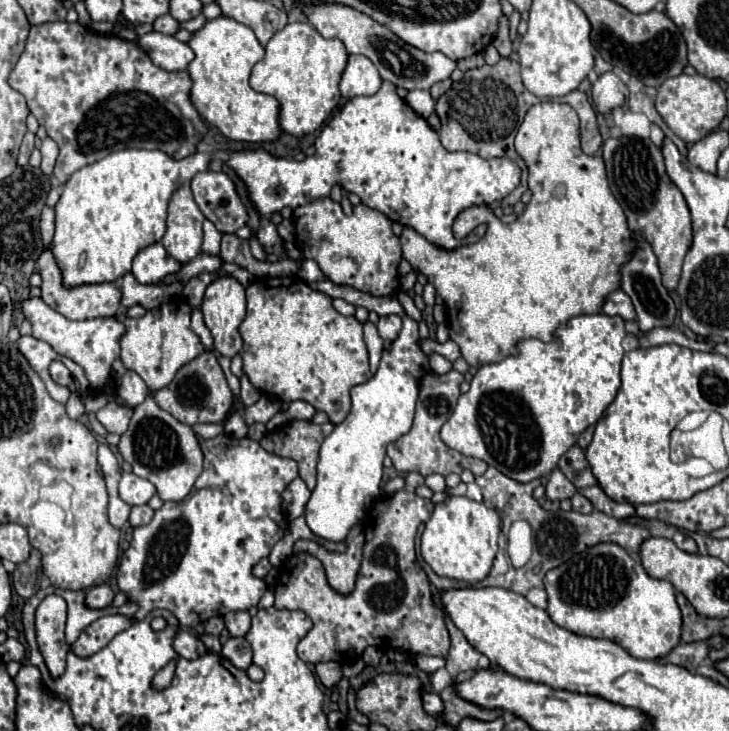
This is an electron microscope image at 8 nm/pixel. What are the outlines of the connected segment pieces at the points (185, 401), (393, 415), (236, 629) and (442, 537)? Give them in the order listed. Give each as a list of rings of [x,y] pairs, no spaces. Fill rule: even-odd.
[[[212,351],[202,353],[194,361],[186,363],[174,377],[174,381],[156,393],[156,403],[174,415],[178,421],[186,425],[196,425],[196,423],[224,423],[230,413],[234,411],[234,397],[230,393],[226,377],[218,365],[218,359]]]
[[[330,279],[310,283],[310,287],[330,297],[342,297],[356,307],[366,307],[376,313],[396,313],[402,317],[400,335],[384,349],[378,371],[368,381],[352,387],[352,407],[348,417],[334,427],[320,447],[318,483],[306,505],[304,517],[314,535],[338,543],[346,539],[350,527],[356,525],[382,495],[380,481],[386,447],[410,431],[418,401],[418,381],[422,379],[422,373],[430,371],[430,361],[420,345],[418,323],[406,315],[396,297],[374,297],[358,289],[334,285]]]
[[[232,611],[224,615],[226,629],[232,637],[244,637],[250,629],[250,613],[248,611]]]
[[[450,497],[434,507],[420,537],[420,553],[436,575],[464,583],[478,583],[492,569],[492,561],[498,553],[498,537],[500,517],[494,509],[466,497]]]

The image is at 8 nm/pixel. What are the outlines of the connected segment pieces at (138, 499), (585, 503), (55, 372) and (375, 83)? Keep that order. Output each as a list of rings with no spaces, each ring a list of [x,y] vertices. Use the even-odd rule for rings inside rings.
[[[122,473],[120,497],[128,505],[146,505],[152,499],[154,493],[156,493],[156,489],[154,489],[154,485],[150,481],[140,479],[134,473]]]
[[[576,493],[572,499],[572,509],[576,511],[576,513],[592,513],[592,503],[584,497],[584,495],[580,495],[580,493]]]
[[[58,359],[50,365],[50,375],[52,375],[54,383],[64,385],[64,387],[70,387],[70,381],[74,381],[74,379],[72,379],[72,373],[70,373],[70,371],[66,369],[66,365],[64,365],[62,361],[58,361]]]
[[[350,55],[348,65],[342,73],[340,93],[342,97],[358,97],[358,95],[374,95],[382,85],[382,77],[374,65],[370,65],[368,57]]]

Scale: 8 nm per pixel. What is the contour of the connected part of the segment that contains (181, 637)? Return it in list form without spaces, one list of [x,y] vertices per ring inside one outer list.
[[[180,631],[174,639],[174,651],[184,659],[198,659],[200,655],[206,655],[208,649],[200,641],[198,635],[188,633],[188,631]]]

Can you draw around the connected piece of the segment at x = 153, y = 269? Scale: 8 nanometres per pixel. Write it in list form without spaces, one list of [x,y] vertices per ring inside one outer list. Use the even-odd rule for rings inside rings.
[[[154,243],[142,249],[134,257],[132,275],[142,285],[154,285],[154,283],[162,283],[168,275],[178,273],[180,267],[182,263],[174,261],[174,257],[170,257],[160,243]]]

